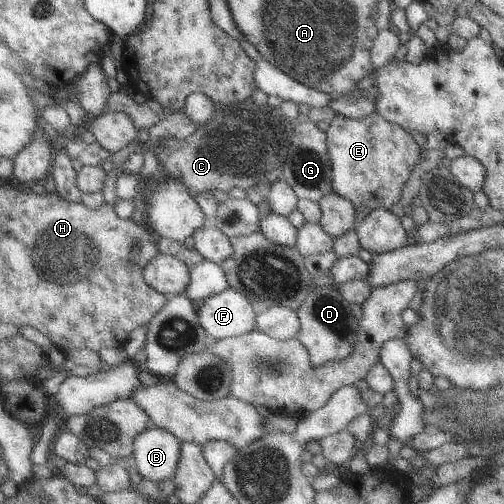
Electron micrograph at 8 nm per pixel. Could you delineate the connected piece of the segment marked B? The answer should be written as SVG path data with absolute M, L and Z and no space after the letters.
M151 425L134 441L131 464L142 478L161 484L175 475L181 444L168 429Z

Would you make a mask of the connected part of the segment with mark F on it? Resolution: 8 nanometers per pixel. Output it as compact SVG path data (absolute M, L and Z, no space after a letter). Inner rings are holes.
M228 288L207 298L198 314L198 322L210 341L239 337L257 328L257 311L253 304Z

